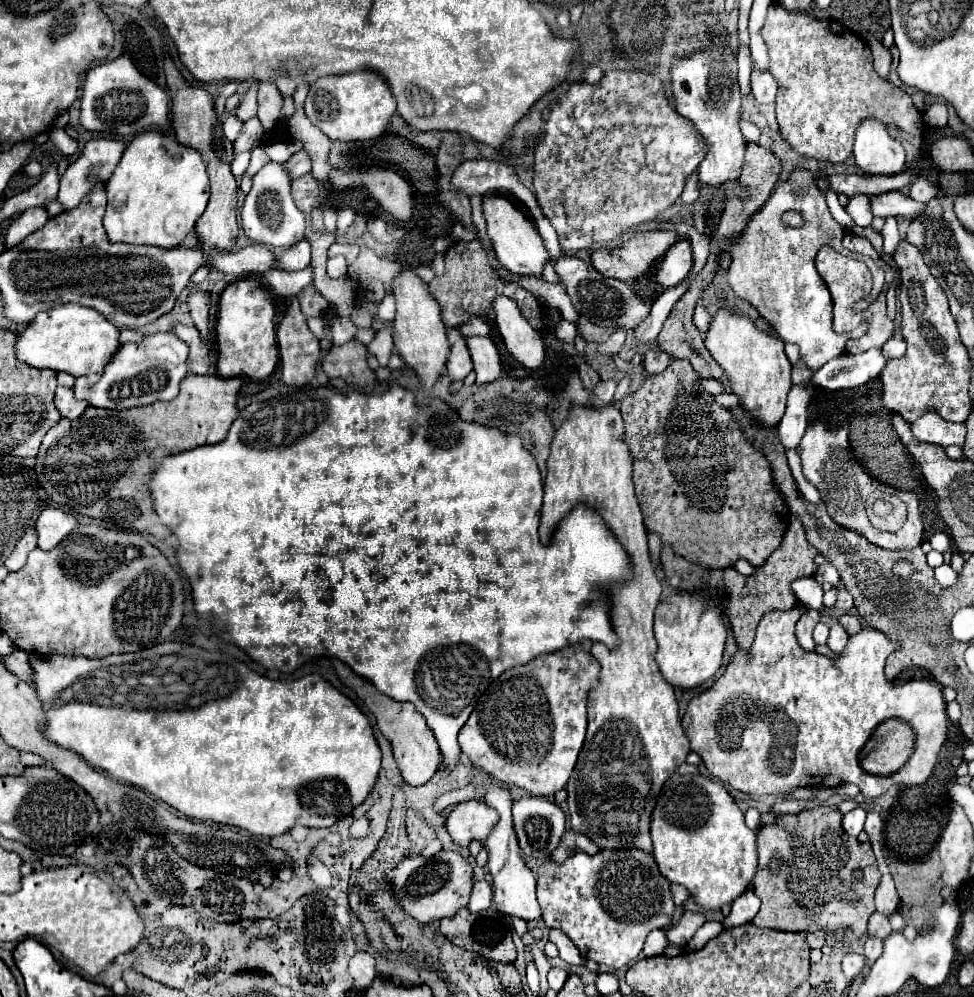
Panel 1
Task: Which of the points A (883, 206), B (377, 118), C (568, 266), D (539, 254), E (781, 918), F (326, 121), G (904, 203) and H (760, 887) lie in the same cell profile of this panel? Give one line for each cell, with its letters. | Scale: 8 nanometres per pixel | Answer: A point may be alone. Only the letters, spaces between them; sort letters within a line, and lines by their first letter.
A G
B F
C
D
E H

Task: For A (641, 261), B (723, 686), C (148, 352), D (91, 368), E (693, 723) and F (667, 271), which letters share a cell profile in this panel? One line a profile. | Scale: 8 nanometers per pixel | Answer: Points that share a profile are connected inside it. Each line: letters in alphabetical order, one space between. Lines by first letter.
A
B E
C
D
F

